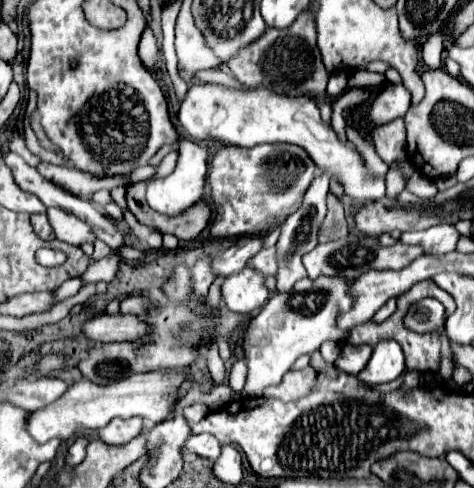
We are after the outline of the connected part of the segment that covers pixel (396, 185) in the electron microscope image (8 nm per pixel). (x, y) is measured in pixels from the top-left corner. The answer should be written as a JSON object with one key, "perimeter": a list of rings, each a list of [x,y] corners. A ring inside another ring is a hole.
{"perimeter":[[[390,166],[386,172],[386,186],[388,186],[388,194],[394,196],[396,192],[404,190],[404,172],[398,166]]]}

